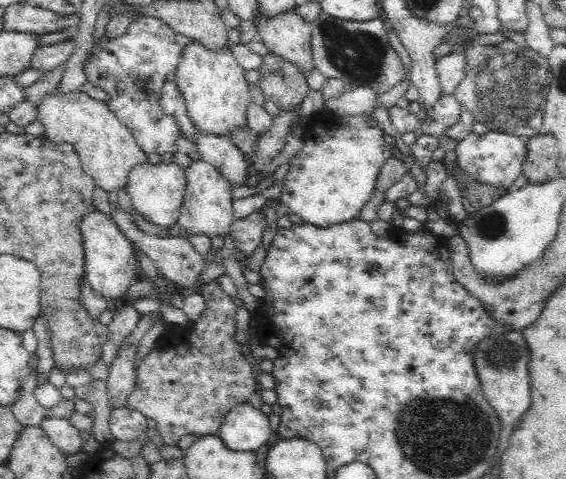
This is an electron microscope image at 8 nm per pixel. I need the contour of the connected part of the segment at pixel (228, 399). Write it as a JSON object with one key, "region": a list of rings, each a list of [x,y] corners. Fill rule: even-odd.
{"region":[[[217,278],[204,283],[199,291],[205,300],[205,307],[201,317],[195,321],[193,331],[169,331],[155,343],[151,353],[138,363],[138,378],[135,379],[135,393],[126,398],[126,407],[143,413],[145,417],[153,419],[156,429],[163,436],[165,444],[175,444],[187,433],[216,434],[223,425],[226,414],[235,405],[247,402],[251,395],[258,393],[260,381],[255,378],[255,370],[245,360],[239,344],[233,343],[229,335],[233,335],[235,313],[237,305],[221,288]]]}

